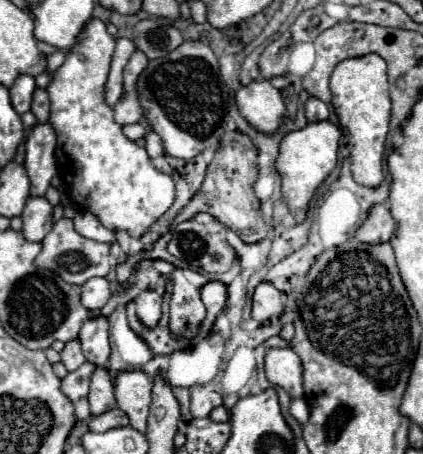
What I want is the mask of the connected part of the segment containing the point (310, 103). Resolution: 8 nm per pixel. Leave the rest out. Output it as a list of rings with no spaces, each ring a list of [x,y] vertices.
[[[309,96],[309,100],[305,102],[305,114],[307,114],[307,120],[309,122],[317,122],[317,120],[327,120],[329,116],[329,108],[323,100],[315,98],[315,96]]]

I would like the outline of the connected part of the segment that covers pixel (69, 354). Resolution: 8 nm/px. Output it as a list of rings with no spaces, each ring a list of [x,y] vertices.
[[[69,340],[69,342],[65,344],[65,348],[63,348],[63,352],[61,352],[61,360],[63,360],[63,364],[65,364],[65,368],[67,368],[69,372],[77,370],[77,368],[85,362],[85,356],[83,356],[83,352],[81,352],[79,340]]]

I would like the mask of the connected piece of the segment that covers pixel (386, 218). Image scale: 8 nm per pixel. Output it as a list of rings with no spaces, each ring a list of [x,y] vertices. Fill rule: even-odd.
[[[375,204],[365,222],[357,228],[355,232],[355,238],[359,242],[367,242],[367,244],[377,244],[377,242],[385,242],[393,236],[393,230],[395,230],[395,222],[389,214],[389,208],[387,204]]]

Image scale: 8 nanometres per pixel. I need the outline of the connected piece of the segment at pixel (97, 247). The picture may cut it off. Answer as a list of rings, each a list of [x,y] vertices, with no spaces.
[[[61,218],[53,224],[53,230],[43,238],[43,250],[37,256],[37,266],[55,270],[65,282],[71,284],[85,284],[93,276],[105,276],[111,270],[111,254],[109,254],[109,244],[87,240],[79,236],[73,228],[73,220]]]

